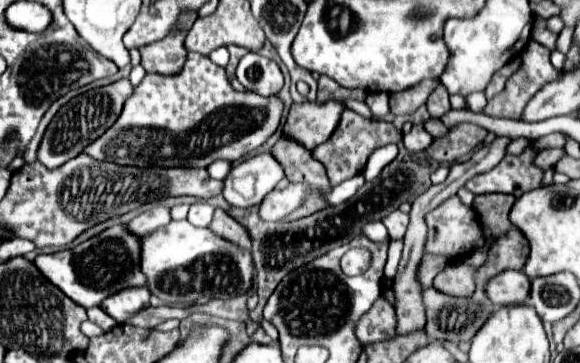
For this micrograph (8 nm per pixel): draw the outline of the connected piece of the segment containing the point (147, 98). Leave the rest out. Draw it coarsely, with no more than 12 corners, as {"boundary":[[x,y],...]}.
{"boundary":[[191,52],[147,74],[85,148],[137,168],[237,162],[279,128]]}

